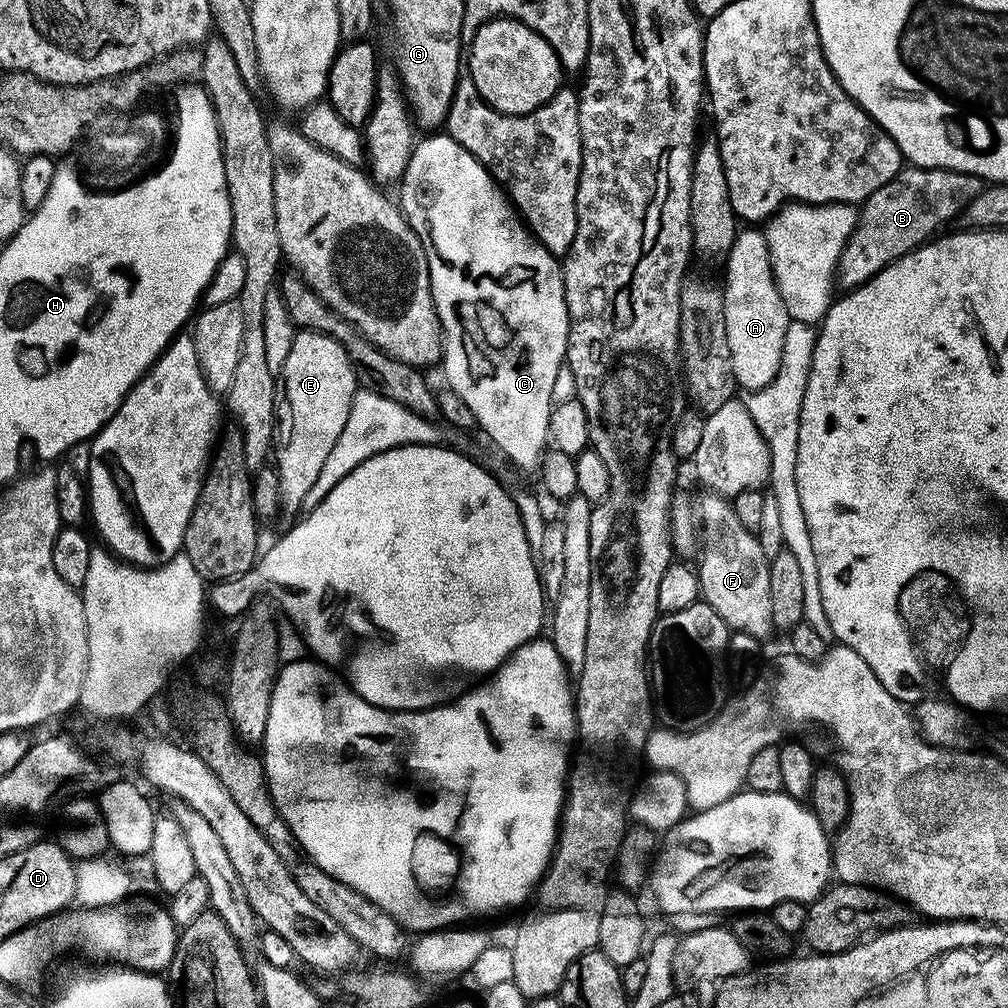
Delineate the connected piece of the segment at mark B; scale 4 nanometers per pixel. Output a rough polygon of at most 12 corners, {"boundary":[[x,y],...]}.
{"boundary":[[901,167],[859,209],[836,284],[861,288],[947,229],[985,187]]}

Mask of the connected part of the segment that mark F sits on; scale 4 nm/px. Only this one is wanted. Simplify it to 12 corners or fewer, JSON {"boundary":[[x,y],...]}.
{"boundary":[[725,497],[694,504],[700,593],[729,629],[774,632],[769,560]]}

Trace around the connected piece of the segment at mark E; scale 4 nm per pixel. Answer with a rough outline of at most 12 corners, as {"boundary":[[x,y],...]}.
{"boundary":[[297,331],[282,373],[274,467],[300,512],[350,418],[356,369]]}

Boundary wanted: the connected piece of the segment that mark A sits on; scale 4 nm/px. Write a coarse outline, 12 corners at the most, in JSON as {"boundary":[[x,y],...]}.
{"boundary":[[737,231],[722,288],[745,393],[774,382],[788,311],[764,233]]}

